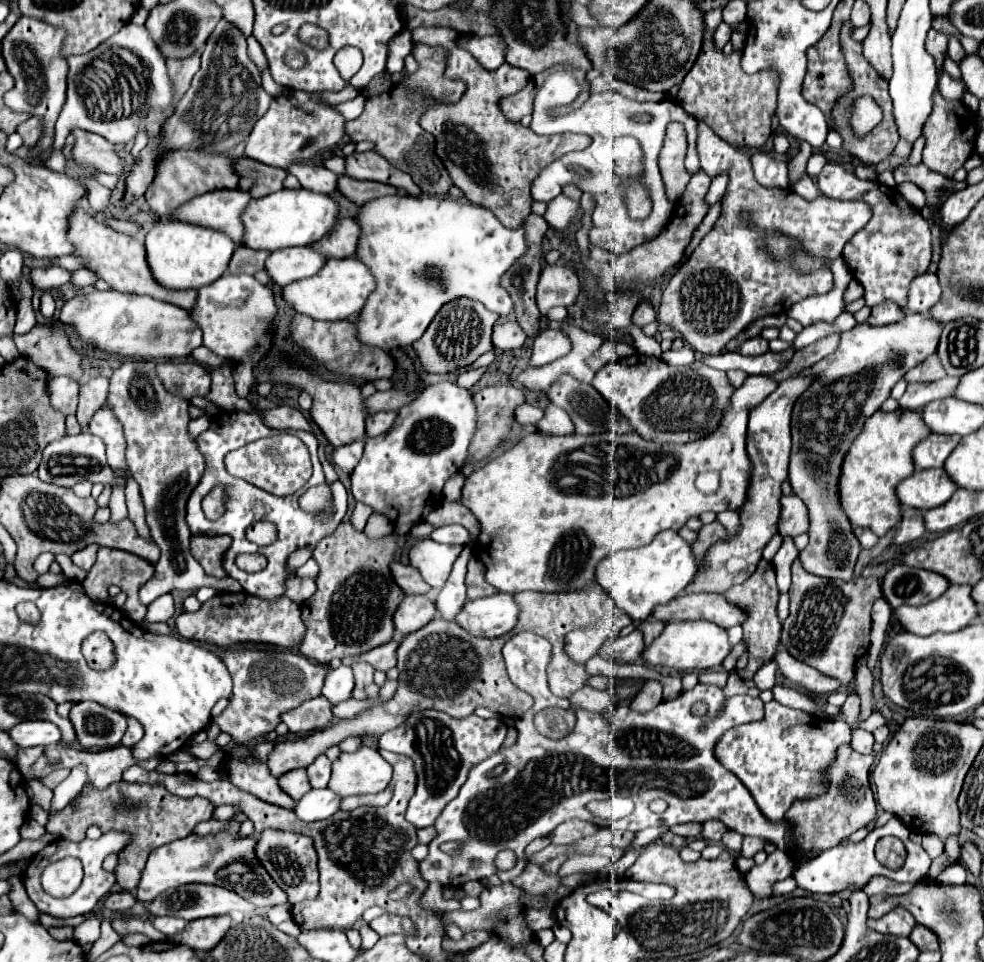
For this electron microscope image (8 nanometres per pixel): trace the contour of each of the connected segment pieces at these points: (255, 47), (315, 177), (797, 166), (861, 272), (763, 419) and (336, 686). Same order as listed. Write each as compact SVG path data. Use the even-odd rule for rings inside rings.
M252 35L248 37L248 55L250 55L250 59L256 63L256 67L260 67L260 71L264 71L264 69L268 67L266 55L264 55L262 47L258 45L258 41L256 41Z
M294 163L294 167L290 167L290 173L300 181L302 187L310 191L322 191L322 193L336 191L338 175L328 171L326 167L314 163Z
M798 139L798 143L800 143L800 151L788 163L788 187L792 187L796 181L800 181L806 175L806 163L812 155L812 147L806 141Z
M826 163L818 175L818 189L830 199L864 201L872 209L872 217L844 247L842 259L850 267L856 281L864 285L866 305L878 305L882 301L894 301L906 309L906 293L910 281L924 273L932 257L932 233L928 221L906 199L886 187L884 183L860 181L856 175L844 171L840 165ZM892 203L892 205L890 205Z
M790 377L784 379L778 389L768 395L762 405L750 411L748 419L748 455L752 461L752 481L748 491L746 507L740 515L742 529L738 535L728 541L718 541L706 555L706 567L700 569L694 581L686 587L684 593L724 593L732 585L744 583L756 569L764 545L776 535L776 523L780 517L780 485L788 477L788 461L790 461L790 413L796 399L808 389L812 379L806 377Z
M340 665L328 673L322 687L322 695L330 701L330 705L338 705L340 701L346 701L352 697L352 689L354 689L352 669L346 665Z

